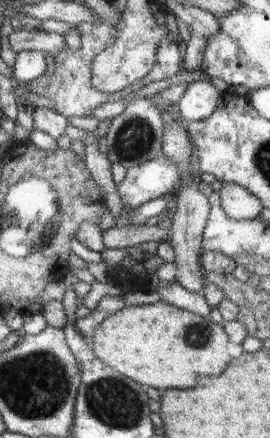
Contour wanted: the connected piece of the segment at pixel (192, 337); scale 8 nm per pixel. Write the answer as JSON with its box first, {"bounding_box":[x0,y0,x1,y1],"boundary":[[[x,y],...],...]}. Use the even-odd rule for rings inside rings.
{"bounding_box":[89,299,232,392],"boundary":[[[157,299],[148,304],[125,306],[119,312],[108,316],[95,329],[89,340],[97,358],[111,369],[144,385],[145,388],[155,388],[159,392],[171,388],[193,388],[199,376],[221,374],[232,360],[229,354],[231,343],[223,324],[215,324],[209,317],[200,316]]]}

